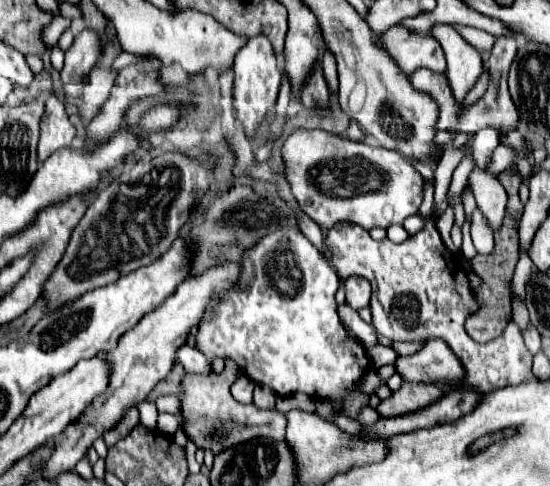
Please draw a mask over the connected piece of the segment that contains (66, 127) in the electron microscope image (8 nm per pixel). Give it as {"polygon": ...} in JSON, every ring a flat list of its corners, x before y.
{"polygon":[[51,94,47,98,47,110,41,120,41,140,39,140,39,160,47,160,49,154,71,146,75,138,75,128,63,108,63,102]]}

